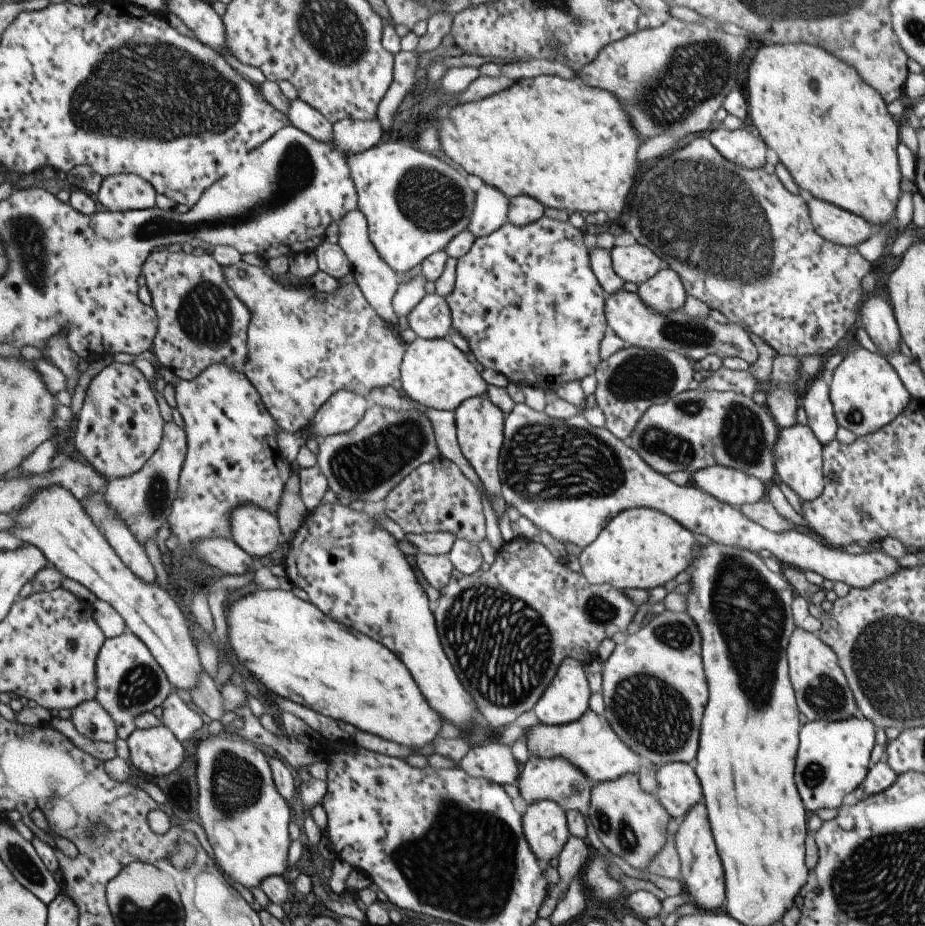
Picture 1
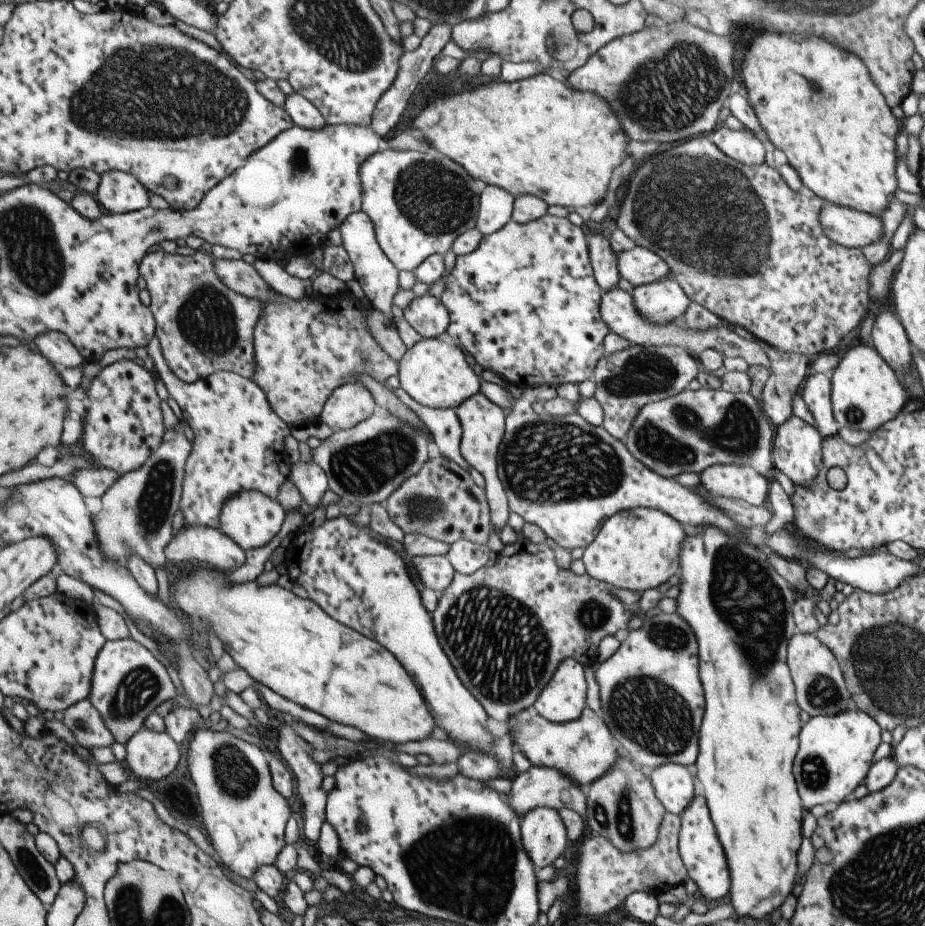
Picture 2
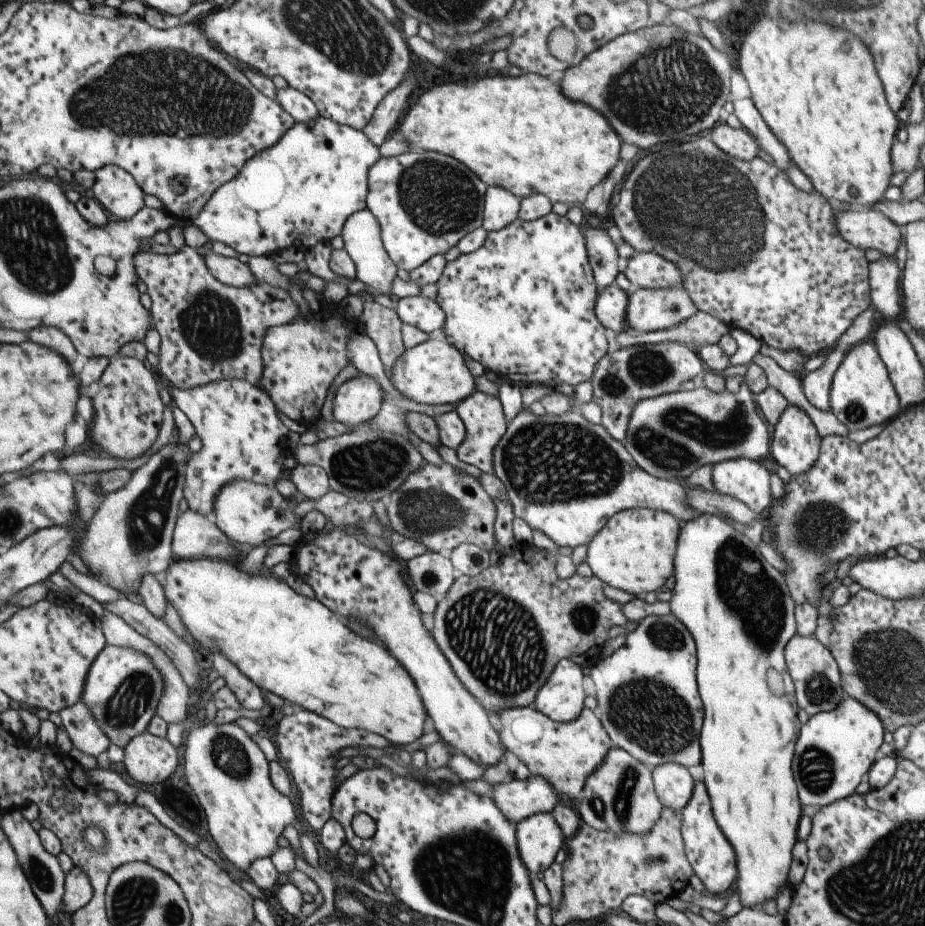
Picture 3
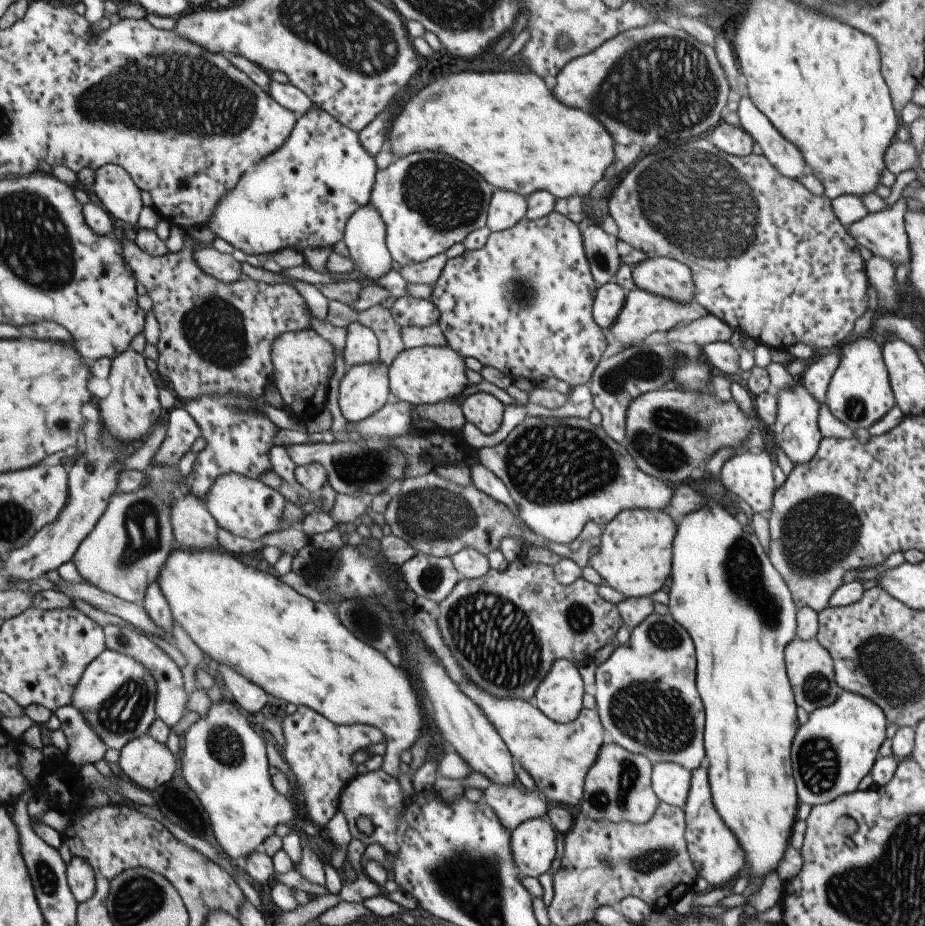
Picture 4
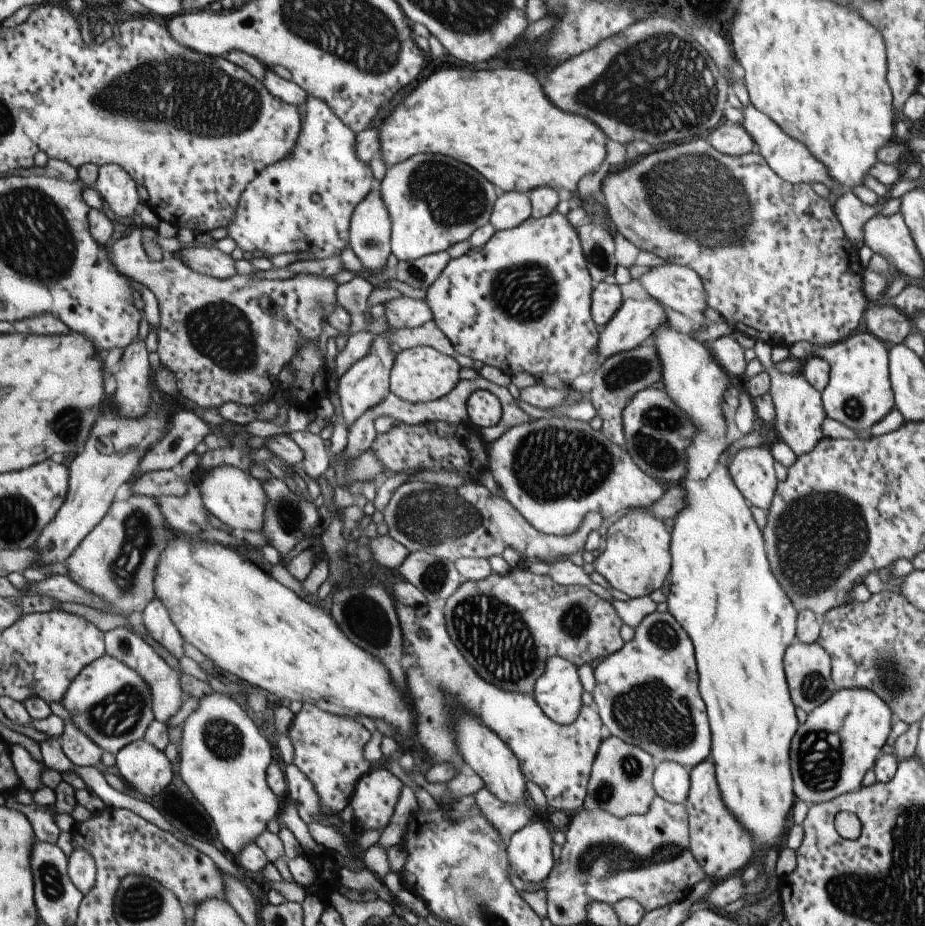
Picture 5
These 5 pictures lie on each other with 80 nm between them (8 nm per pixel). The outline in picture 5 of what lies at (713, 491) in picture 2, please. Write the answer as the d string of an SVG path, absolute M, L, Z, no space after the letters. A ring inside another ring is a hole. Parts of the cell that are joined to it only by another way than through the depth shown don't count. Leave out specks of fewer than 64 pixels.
M759 445L737 450L728 464L729 474L741 496L764 511L769 508L778 484L773 461L767 446Z

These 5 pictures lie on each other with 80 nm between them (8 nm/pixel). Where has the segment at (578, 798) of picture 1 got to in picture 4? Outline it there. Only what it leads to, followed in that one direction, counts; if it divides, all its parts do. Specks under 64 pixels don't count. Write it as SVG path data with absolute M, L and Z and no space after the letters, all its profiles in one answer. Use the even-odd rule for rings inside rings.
M519 783L506 787L490 784L481 792L481 802L496 814L507 832L515 830L523 821L543 816L547 810L546 800L538 788L527 791Z

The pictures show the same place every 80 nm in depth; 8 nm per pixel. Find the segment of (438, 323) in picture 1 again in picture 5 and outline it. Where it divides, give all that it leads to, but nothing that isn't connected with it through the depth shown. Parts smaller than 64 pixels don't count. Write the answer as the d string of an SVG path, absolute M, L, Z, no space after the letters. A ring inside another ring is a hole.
M402 296L384 302L384 315L382 320L389 327L412 329L420 327L427 321L431 321L432 314L425 301L417 301Z

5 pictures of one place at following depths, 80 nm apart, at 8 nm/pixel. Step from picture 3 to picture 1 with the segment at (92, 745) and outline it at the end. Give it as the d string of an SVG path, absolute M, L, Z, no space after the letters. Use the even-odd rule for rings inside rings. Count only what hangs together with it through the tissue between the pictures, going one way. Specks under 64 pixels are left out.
M96 698L72 709L69 720L85 738L106 743L119 738L113 717Z

